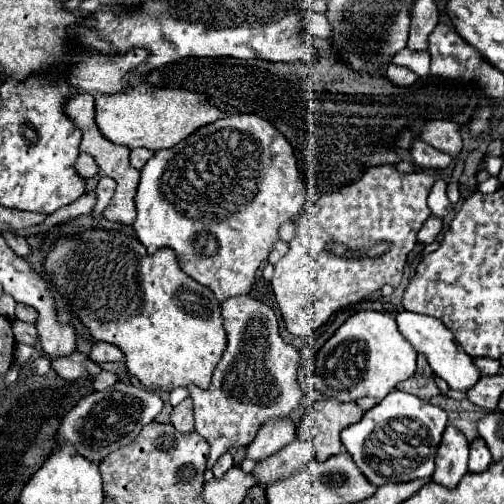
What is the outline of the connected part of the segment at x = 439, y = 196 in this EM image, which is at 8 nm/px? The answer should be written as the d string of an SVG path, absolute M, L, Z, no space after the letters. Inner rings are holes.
M437 179L429 193L429 209L431 209L431 215L435 215L439 219L449 217L453 211L451 201L447 199L447 183L443 179Z

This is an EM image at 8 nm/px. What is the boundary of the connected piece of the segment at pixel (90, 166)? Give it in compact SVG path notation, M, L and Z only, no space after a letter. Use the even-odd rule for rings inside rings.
M79 153L77 161L75 161L75 169L77 169L77 173L79 173L83 179L95 177L95 175L99 173L99 167L97 167L95 159L93 159L91 155L87 155L87 153Z

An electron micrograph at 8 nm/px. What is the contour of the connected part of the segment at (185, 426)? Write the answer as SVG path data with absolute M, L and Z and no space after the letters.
M189 397L173 409L171 425L181 433L193 431L193 401Z

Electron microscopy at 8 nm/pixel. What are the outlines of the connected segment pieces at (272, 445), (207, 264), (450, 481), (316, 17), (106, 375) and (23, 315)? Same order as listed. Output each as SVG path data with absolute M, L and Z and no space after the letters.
M291 417L267 421L259 429L255 441L247 447L247 457L261 461L271 453L277 453L281 447L285 447L295 439L295 429L297 429L297 423Z
M233 113L199 127L175 147L161 149L147 161L135 195L137 221L133 229L149 255L161 247L173 249L181 269L211 289L219 301L225 301L251 291L255 271L269 257L273 243L279 241L279 227L301 213L305 197L307 187L299 177L289 141L259 115Z
M447 425L435 459L433 481L447 489L455 489L461 477L467 473L467 457L469 443L465 435L457 427Z
M312 11L303 13L303 29L310 35L319 36L322 39L327 39L332 31L327 18Z
M101 371L95 379L93 379L93 389L95 391L101 391L101 389L107 389L107 387L111 387L111 385L115 385L117 383L117 375L113 375L113 373L109 373L109 371Z
M17 303L15 315L17 315L17 319L21 319L21 321L25 321L25 323L35 323L35 319L37 319L37 313L33 311L33 307L23 305L23 303Z

